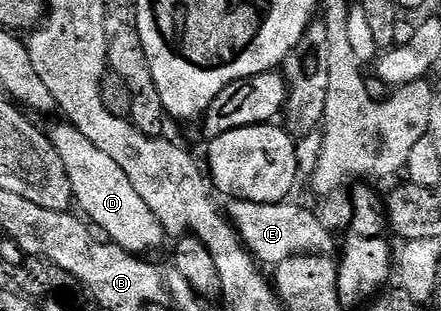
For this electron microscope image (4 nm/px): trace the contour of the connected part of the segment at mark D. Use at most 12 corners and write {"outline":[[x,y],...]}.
{"outline":[[68,121],[47,133],[76,205],[145,256],[161,225],[107,152]]}

